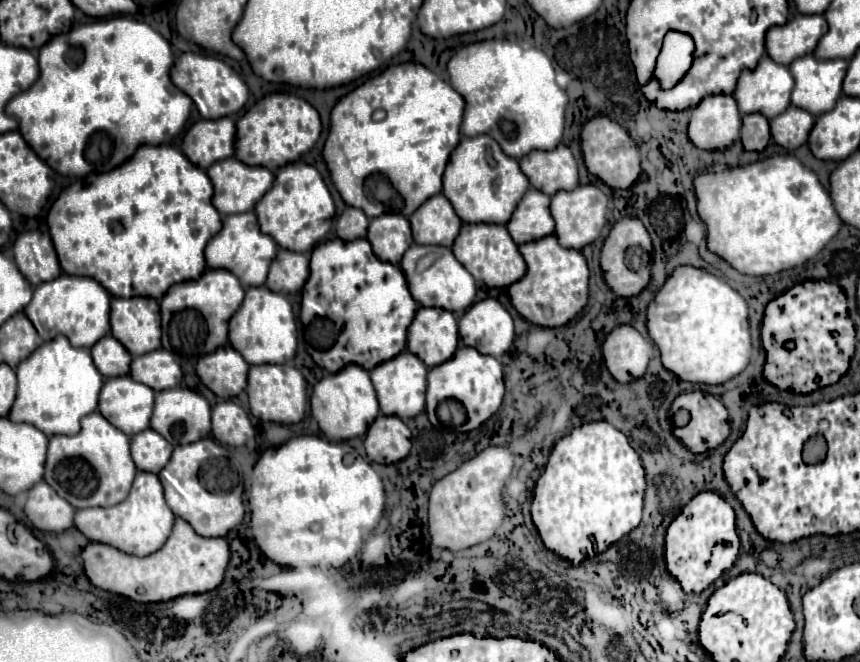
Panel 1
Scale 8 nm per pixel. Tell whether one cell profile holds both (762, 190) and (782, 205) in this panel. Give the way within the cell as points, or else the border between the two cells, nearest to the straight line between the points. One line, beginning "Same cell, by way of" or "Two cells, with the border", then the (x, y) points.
Same cell, by way of (777, 203)

